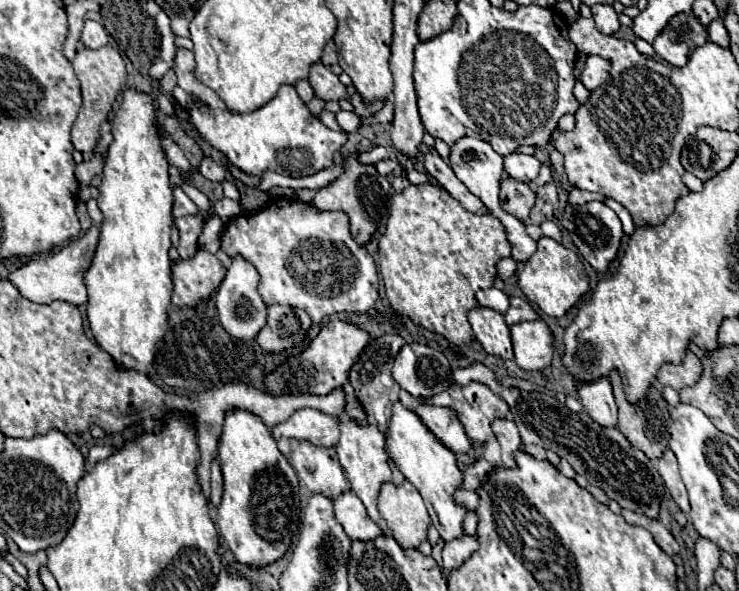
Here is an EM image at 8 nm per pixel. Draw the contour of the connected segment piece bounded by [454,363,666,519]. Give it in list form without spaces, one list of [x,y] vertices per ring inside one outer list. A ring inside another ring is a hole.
[[[474,363],[464,369],[454,371],[454,381],[458,385],[468,385],[470,381],[478,381],[488,385],[494,393],[504,397],[514,415],[514,423],[520,431],[524,445],[540,445],[544,449],[554,451],[558,457],[564,457],[572,469],[586,477],[586,481],[594,487],[600,487],[608,499],[620,503],[622,509],[630,509],[648,519],[658,517],[660,501],[666,493],[664,481],[656,471],[654,461],[650,461],[642,451],[636,451],[618,429],[604,429],[590,419],[588,413],[574,413],[556,397],[546,393],[530,393],[520,391],[516,387],[504,387],[492,369],[482,363]]]

